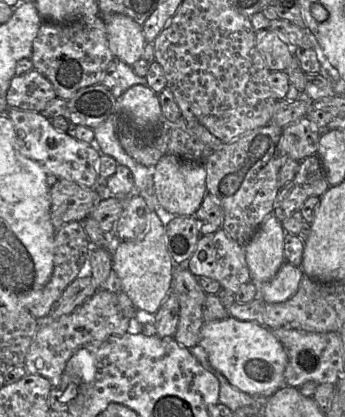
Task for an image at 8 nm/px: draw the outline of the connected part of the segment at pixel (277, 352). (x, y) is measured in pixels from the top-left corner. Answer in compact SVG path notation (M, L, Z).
M232 316L204 322L200 331L201 345L216 370L221 372L231 385L249 395L272 396L284 384L287 354L271 330L254 321L242 321Z

